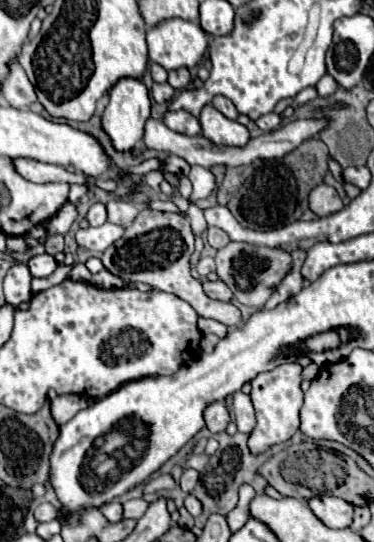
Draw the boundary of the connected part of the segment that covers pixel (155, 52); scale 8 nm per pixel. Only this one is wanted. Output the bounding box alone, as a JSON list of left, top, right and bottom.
[147,19,209,69]

